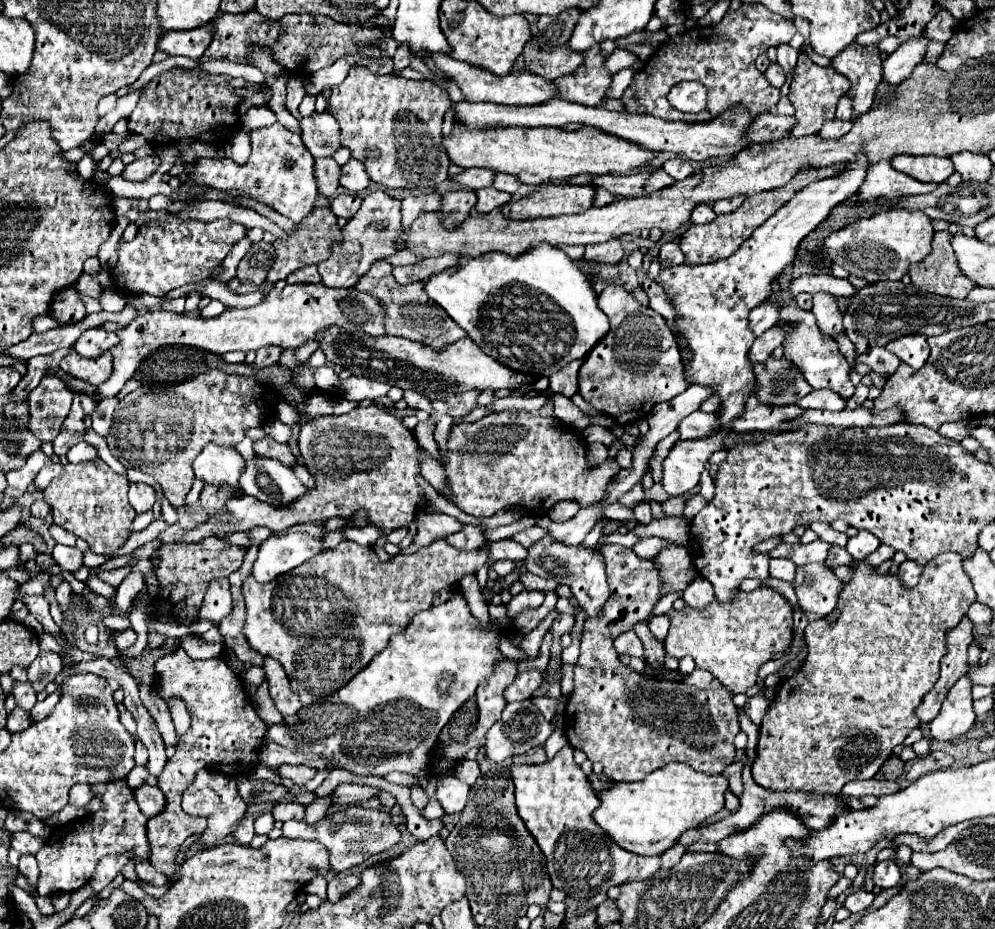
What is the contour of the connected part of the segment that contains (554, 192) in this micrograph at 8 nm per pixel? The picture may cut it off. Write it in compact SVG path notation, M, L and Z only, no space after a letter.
M548 183L542 191L510 201L502 207L506 219L526 221L538 217L556 217L582 213L592 207L594 189L590 185L566 185L566 183Z

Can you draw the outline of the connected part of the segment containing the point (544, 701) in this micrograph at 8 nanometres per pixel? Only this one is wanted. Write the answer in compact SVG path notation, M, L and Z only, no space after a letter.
M534 697L532 703L538 707L538 711L544 715L546 721L552 721L554 713L556 713L556 701L550 697Z

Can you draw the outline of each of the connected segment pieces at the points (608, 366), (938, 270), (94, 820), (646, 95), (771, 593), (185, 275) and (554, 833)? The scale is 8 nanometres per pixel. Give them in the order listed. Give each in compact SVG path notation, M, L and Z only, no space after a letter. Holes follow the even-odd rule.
M606 285L606 289L598 297L600 309L608 315L610 319L610 333L592 349L592 353L584 359L584 365L578 375L578 393L582 395L584 401L588 401L594 409L600 413L610 415L614 421L620 425L640 421L646 417L656 403L670 401L676 395L680 395L684 389L688 389L688 381L684 375L684 365L680 359L680 347L676 343L676 337L672 331L666 327L664 319L650 307L642 307L632 293L624 291L620 285Z
M948 231L934 233L932 253L924 261L912 265L910 277L912 285L924 293L964 299L976 287L976 283L960 271L950 239L952 233Z
M108 781L108 783L94 783L92 795L104 803L104 809L96 811L92 817L68 823L64 827L56 827L44 847L36 853L40 865L40 879L38 879L38 895L52 897L54 893L72 893L86 885L94 873L94 867L104 855L122 855L128 853L134 859L136 875L140 881L162 887L166 885L166 877L158 873L150 865L150 843L146 835L146 817L140 813L132 789L126 781Z
M742 5L734 13L726 13L718 25L696 25L684 33L670 37L662 43L652 57L644 61L644 67L634 73L632 85L622 93L620 101L628 113L650 113L668 121L708 121L724 113L734 105L756 107L756 113L774 111L780 91L772 87L764 73L754 67L754 61L768 47L778 47L788 43L796 27L792 21L764 9L764 5ZM682 81L700 81L708 91L706 109L700 113L676 111L666 95Z
M762 587L750 593L738 591L730 601L720 603L716 597L706 609L696 609L686 605L682 611L670 609L670 633L664 639L664 649L668 657L682 659L690 655L696 663L696 667L706 669L714 675L714 679L720 681L728 691L748 691L756 685L756 673L758 669L770 661L776 653L784 653L792 645L792 605L774 589Z
M162 213L158 219L144 223L138 229L134 241L120 241L118 265L112 271L112 281L124 295L148 293L162 297L176 287L208 279L212 271L222 263L222 259L230 253L234 243L244 235L246 227L230 219L200 223L180 221L174 213Z
M566 745L552 761L546 761L542 765L514 765L512 781L516 785L516 807L526 823L528 831L534 835L536 843L540 845L542 853L546 855L546 869L552 879L552 885L560 891L564 891L568 897L574 899L588 899L596 893L606 893L614 885L622 885L624 881L642 881L646 877L652 877L660 869L660 857L640 857L634 853L628 853L620 849L602 829L596 825L592 811L600 805L598 795L590 787L588 777L582 773L582 769L572 759L574 749Z

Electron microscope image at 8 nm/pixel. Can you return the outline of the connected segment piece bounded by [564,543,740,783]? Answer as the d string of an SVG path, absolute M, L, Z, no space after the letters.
M600 545L600 555L606 563L606 575L610 597L604 605L600 619L588 619L584 623L584 635L580 645L580 659L574 667L574 691L566 703L566 721L564 731L568 743L574 749L582 749L590 761L600 761L604 765L604 775L610 781L640 781L654 769L660 769L666 763L680 761L688 763L692 769L706 775L720 775L730 763L734 763L736 747L734 737L740 733L738 709L732 703L732 693L724 687L716 691L688 687L678 681L658 681L644 675L632 673L626 665L620 663L616 649L612 647L614 639L620 633L630 631L636 623L644 621L654 605L660 601L660 575L652 561L642 561L632 549L622 545Z

